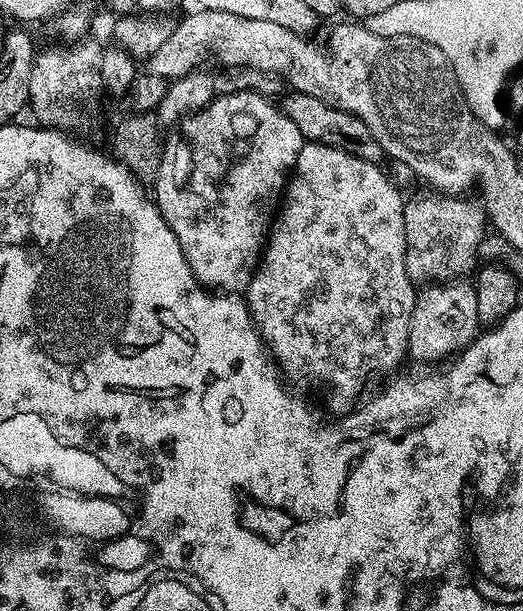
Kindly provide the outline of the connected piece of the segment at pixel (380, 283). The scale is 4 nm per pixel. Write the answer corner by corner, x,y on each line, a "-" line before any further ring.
304,143
302,150
297,154
297,162
272,219
267,233
267,242
263,245
263,254
259,257
259,266
255,269
255,277
251,279
251,284
245,293
247,308
251,311
255,327
259,329
259,337
267,345
272,360
288,377
291,375
299,380
307,380
310,376
319,376
320,382
327,387
327,404
335,414
346,414
356,407
360,399
359,391
363,388
363,379
370,372
392,371
391,373
394,373
399,359
408,355
409,318
413,314
417,288
408,278
405,270
405,218
403,217
405,196
391,185
390,178
382,172
383,170
380,165
365,162
345,150
337,150
333,146
324,144

